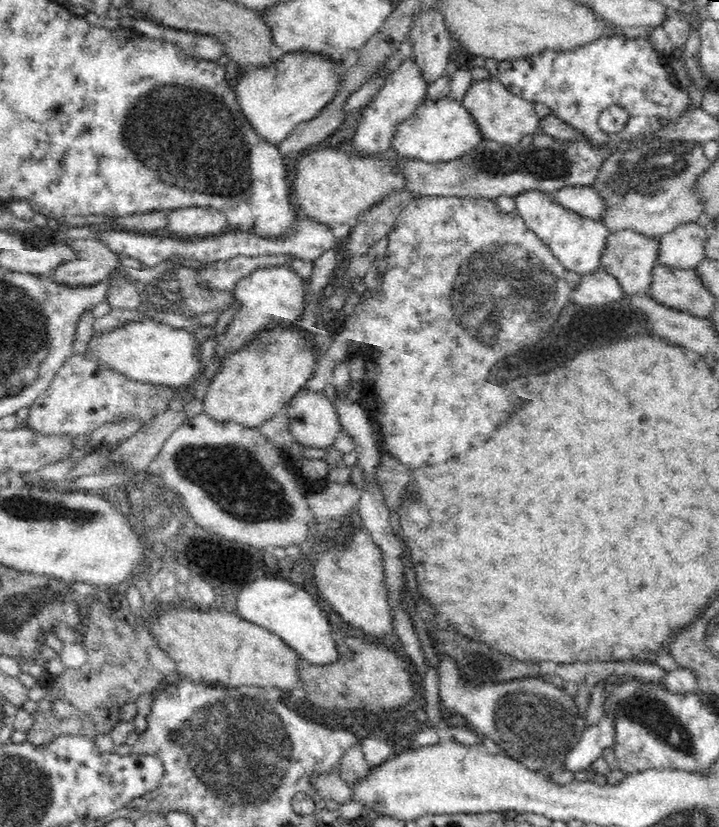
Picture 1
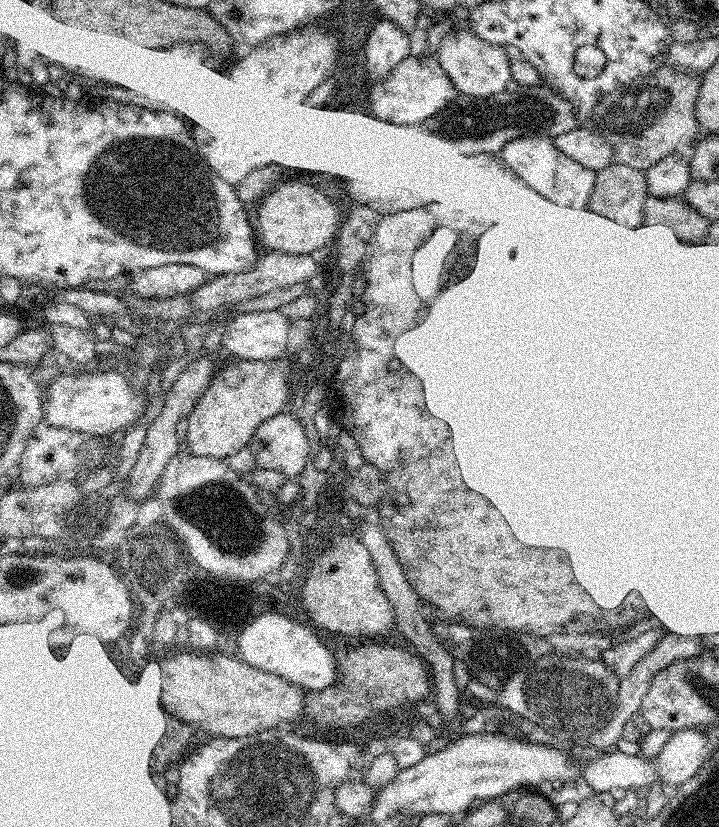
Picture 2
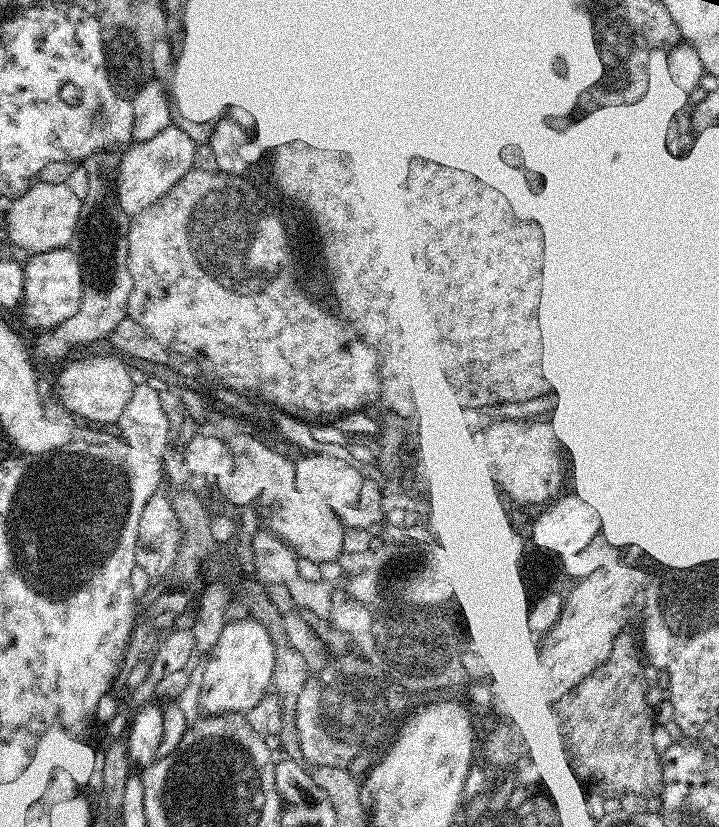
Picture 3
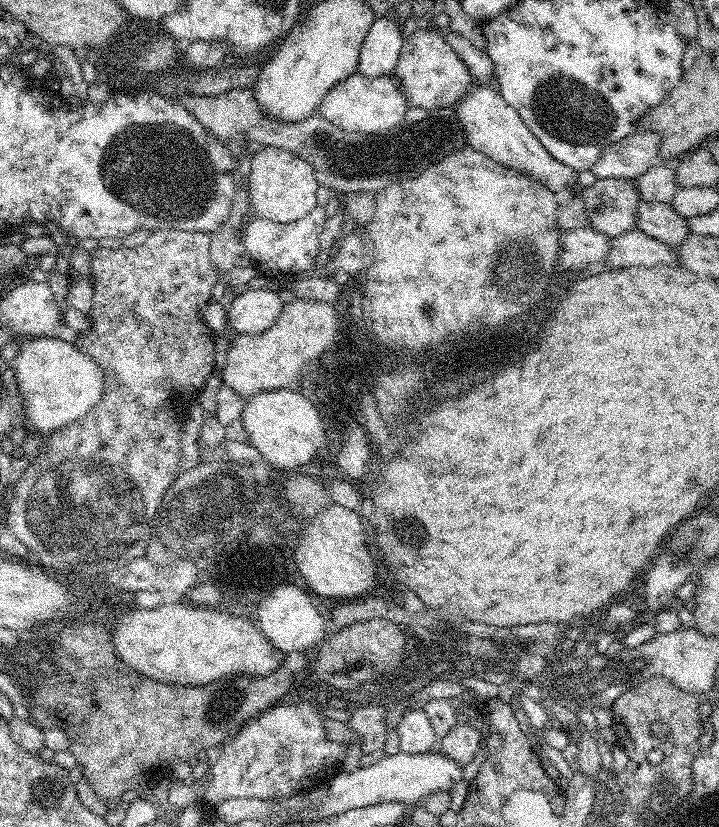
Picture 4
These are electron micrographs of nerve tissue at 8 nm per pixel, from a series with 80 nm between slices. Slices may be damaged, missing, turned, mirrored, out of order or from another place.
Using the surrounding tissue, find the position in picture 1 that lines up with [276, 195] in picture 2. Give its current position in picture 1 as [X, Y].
[313, 156]

